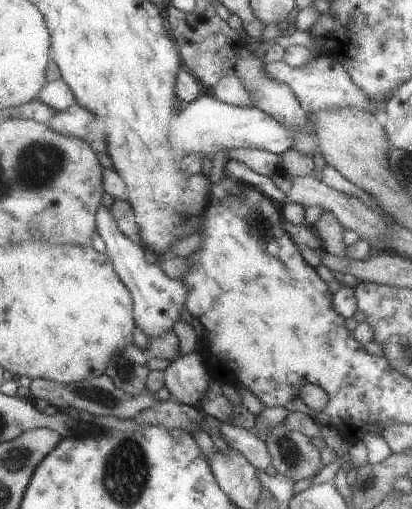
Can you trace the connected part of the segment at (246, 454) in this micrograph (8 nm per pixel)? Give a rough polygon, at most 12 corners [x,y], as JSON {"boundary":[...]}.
{"boundary":[[228,423],[216,430],[255,469],[270,464],[266,445],[251,430]]}

